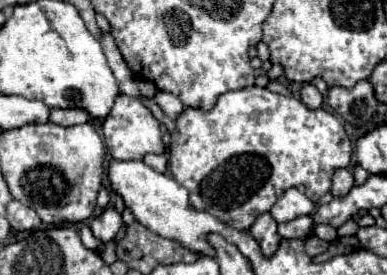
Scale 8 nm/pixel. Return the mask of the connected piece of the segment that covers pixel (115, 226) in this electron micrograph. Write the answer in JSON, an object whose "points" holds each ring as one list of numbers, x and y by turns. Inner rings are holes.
{"points":[[104,211,102,215,98,215,92,223,90,223,90,229,94,233,96,239,108,243,116,237,118,229,122,227,122,215,118,211]]}

